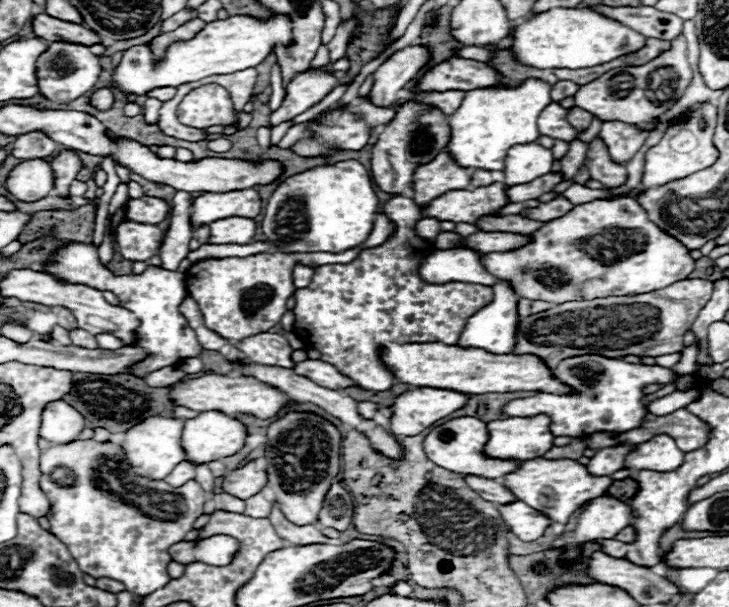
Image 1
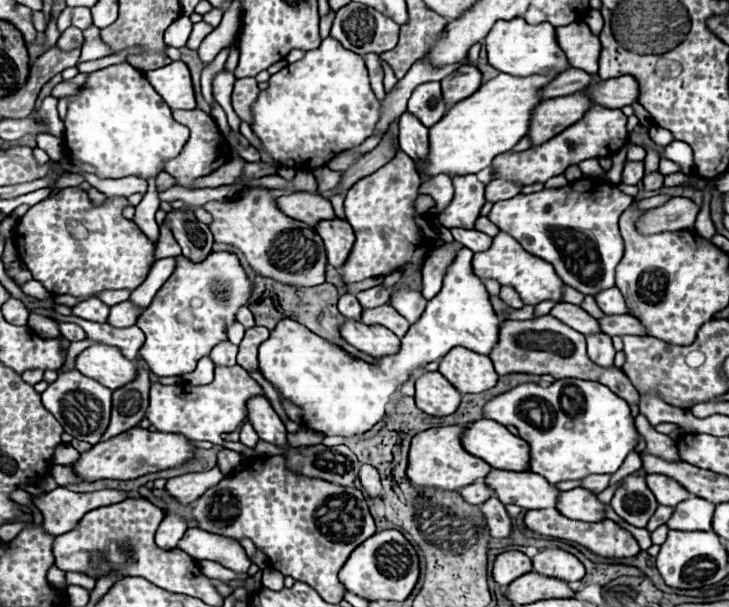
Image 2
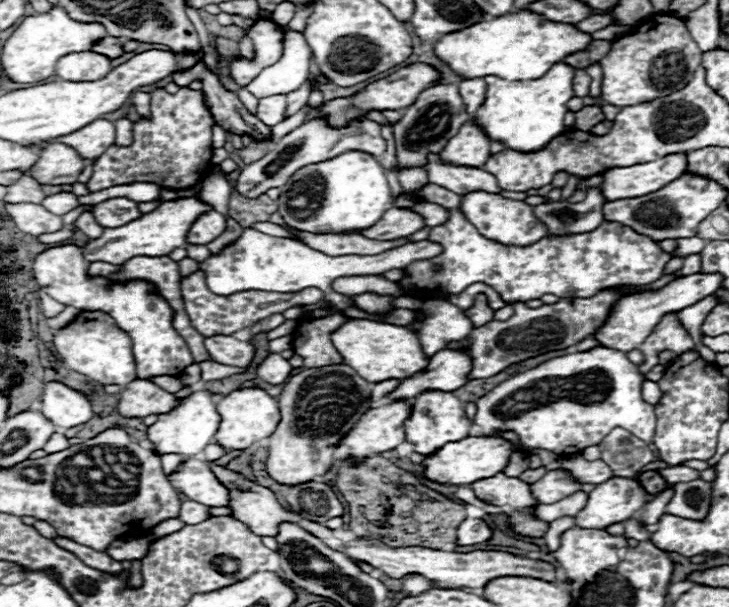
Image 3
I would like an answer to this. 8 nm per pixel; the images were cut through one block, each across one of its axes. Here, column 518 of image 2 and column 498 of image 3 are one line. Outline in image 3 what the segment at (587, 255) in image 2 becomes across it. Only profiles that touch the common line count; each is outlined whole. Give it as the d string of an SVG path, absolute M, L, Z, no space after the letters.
M476 190L476 192L468 192L462 196L460 208L462 208L464 218L472 226L476 226L484 238L496 240L506 246L510 246L510 244L528 246L546 236L546 226L532 216L532 206L528 206L522 200L508 200L508 198L502 198L500 194L488 194L488 192Z

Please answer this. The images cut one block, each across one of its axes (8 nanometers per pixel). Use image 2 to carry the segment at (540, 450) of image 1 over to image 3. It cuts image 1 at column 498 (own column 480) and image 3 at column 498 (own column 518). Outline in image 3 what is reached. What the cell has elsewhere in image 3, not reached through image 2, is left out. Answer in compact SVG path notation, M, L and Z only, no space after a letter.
M468 436L464 438L464 442L448 442L448 446L442 446L440 450L436 450L436 454L430 454L428 458L424 458L424 464L420 466L420 472L424 478L438 482L438 484L454 484L454 486L464 486L464 484L472 484L476 480L494 476L498 472L502 472L508 464L508 458L512 454L512 444L504 438L496 438L496 436Z

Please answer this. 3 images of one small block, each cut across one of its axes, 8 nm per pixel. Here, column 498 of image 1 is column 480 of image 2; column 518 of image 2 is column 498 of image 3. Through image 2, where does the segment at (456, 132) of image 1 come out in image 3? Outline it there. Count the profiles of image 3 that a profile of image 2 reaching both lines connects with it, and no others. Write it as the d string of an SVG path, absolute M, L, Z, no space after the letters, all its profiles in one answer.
M558 62L548 70L542 78L536 80L504 80L496 76L484 78L488 84L486 102L476 110L472 116L490 136L490 140L502 142L510 150L520 152L536 152L542 150L552 138L562 134L564 128L564 114L568 112L568 100L574 98L572 66Z

